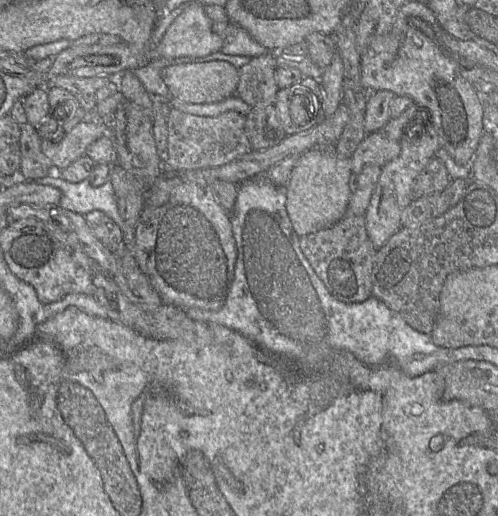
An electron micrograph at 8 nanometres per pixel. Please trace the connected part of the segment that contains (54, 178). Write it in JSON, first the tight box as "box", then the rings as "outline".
{"box":[34,170,135,253],"outline":[[[51,170],[47,176],[34,182],[59,189],[62,193],[59,206],[64,209],[81,215],[93,210],[104,212],[120,227],[123,245],[132,253],[135,229],[129,227],[120,214],[111,179],[99,187],[94,187],[89,178],[79,183],[68,182],[60,176],[60,171]]]}

